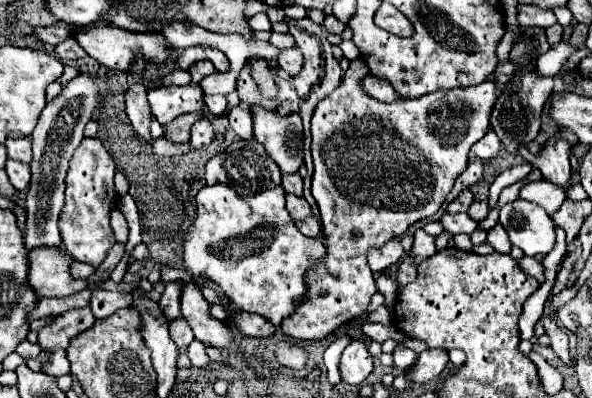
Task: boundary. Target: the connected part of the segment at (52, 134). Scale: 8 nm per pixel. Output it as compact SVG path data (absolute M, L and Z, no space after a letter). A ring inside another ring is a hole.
M76 76L70 80L62 92L46 104L44 114L40 116L34 132L30 134L32 140L32 180L26 192L26 230L24 230L24 244L28 250L34 248L60 248L62 238L58 230L58 216L64 204L64 178L68 170L68 162L82 142L82 130L90 120L92 112L98 108L98 102L106 94L106 82L100 78L90 76Z

